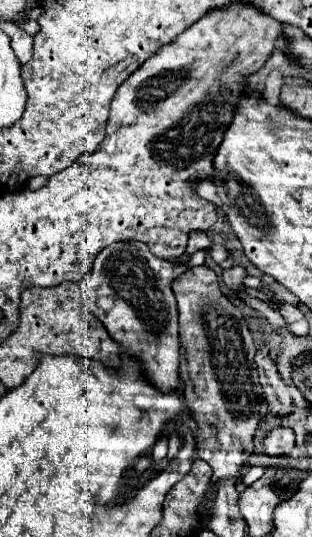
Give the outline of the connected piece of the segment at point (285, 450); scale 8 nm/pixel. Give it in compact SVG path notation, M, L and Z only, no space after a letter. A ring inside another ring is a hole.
M274 427L262 439L260 453L264 455L288 455L294 449L294 431L290 427Z

